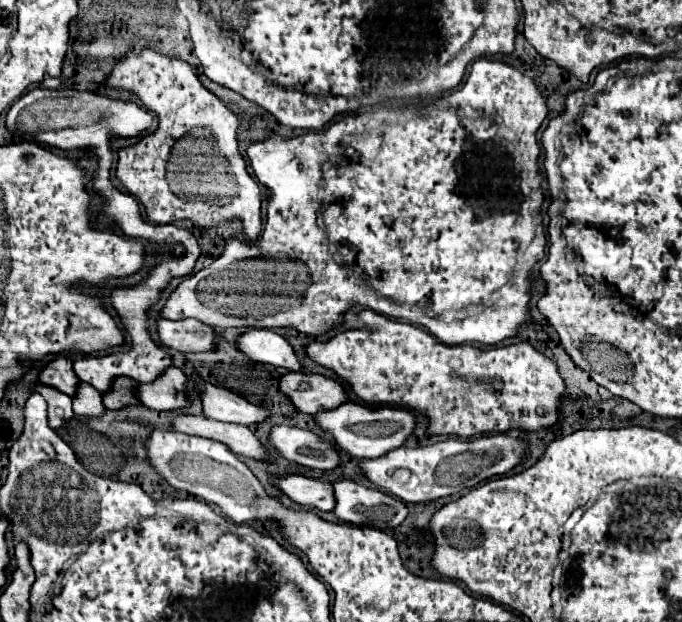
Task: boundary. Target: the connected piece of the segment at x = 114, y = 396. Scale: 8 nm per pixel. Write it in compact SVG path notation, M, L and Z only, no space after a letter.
M120 378L116 380L112 392L104 394L104 406L108 406L110 410L118 410L132 404L140 404L136 398L136 390L138 390L138 382L130 378Z

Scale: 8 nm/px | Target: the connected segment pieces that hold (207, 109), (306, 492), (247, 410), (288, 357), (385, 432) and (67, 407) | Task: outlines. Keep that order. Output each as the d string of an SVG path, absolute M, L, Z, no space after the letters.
M142 50L140 54L128 52L126 58L122 58L114 66L112 74L106 80L106 86L134 92L150 112L160 114L160 128L156 130L156 134L142 138L136 146L118 152L116 176L128 188L128 192L144 204L148 220L164 224L178 222L180 216L184 216L186 220L192 220L204 228L222 224L226 220L240 220L244 224L246 238L254 242L263 227L260 218L262 188L246 172L246 162L238 152L238 116L232 110L228 110L222 100L218 100L210 90L202 86L202 82L196 74L192 74L192 68L186 62L160 56L152 50Z
M282 476L274 478L272 482L300 506L310 506L322 512L332 512L336 506L332 484L324 484L306 476Z
M196 382L202 388L202 404L204 414L212 420L222 422L234 422L234 424L262 424L270 418L270 412L264 406L256 406L242 398L240 394L234 394L226 388L212 386L208 382Z
M254 328L240 336L240 350L254 362L282 366L290 372L310 374L302 360L296 356L292 344L272 330Z
M356 402L342 404L342 408L336 410L324 410L314 414L316 422L332 434L336 440L336 446L356 458L378 458L388 454L390 450L396 450L404 446L416 426L416 416L408 408L396 408L396 406L364 406Z
M42 384L36 386L36 392L40 392L44 396L44 400L48 402L48 414L50 414L50 426L54 430L64 428L66 420L74 418L72 412L72 398L64 396L62 392L52 392L50 388L42 388Z

